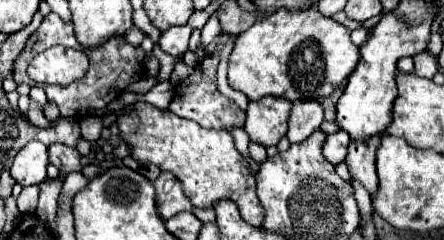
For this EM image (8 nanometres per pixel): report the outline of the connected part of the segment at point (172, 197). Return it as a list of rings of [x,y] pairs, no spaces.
[[[161,172],[161,176],[153,184],[157,190],[157,208],[163,220],[169,220],[171,216],[193,208],[185,192],[181,190],[181,182],[171,172]]]

